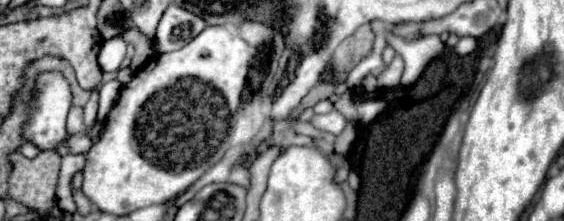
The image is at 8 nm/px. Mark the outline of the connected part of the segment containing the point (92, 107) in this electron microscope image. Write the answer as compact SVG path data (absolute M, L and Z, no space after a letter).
M92 91L92 97L84 107L84 125L88 131L92 129L92 125L96 121L96 111L98 111L98 91Z

